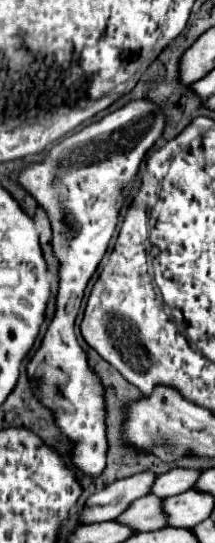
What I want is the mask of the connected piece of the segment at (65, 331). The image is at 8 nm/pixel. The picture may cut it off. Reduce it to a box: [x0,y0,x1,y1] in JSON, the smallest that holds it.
[17,100,165,476]

